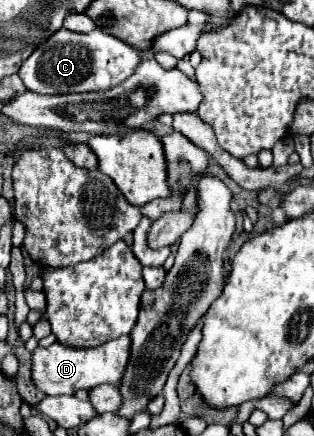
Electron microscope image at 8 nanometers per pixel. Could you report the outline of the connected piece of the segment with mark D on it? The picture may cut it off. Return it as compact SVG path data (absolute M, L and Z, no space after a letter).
M130 337L108 341L108 345L100 345L96 349L68 349L60 343L52 343L46 349L36 347L36 351L32 351L32 381L44 395L74 395L78 389L88 391L102 383L118 385L128 361L128 349Z

